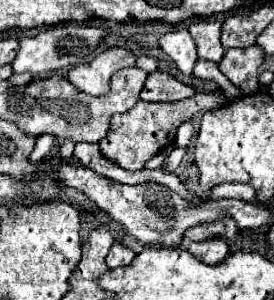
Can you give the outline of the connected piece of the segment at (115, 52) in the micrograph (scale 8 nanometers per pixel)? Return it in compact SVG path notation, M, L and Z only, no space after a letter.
M109 47L107 51L99 53L99 57L95 57L93 61L69 69L67 79L75 89L81 89L87 95L103 97L109 93L113 73L125 67L133 67L135 59L137 57L133 55L133 51L125 47Z

